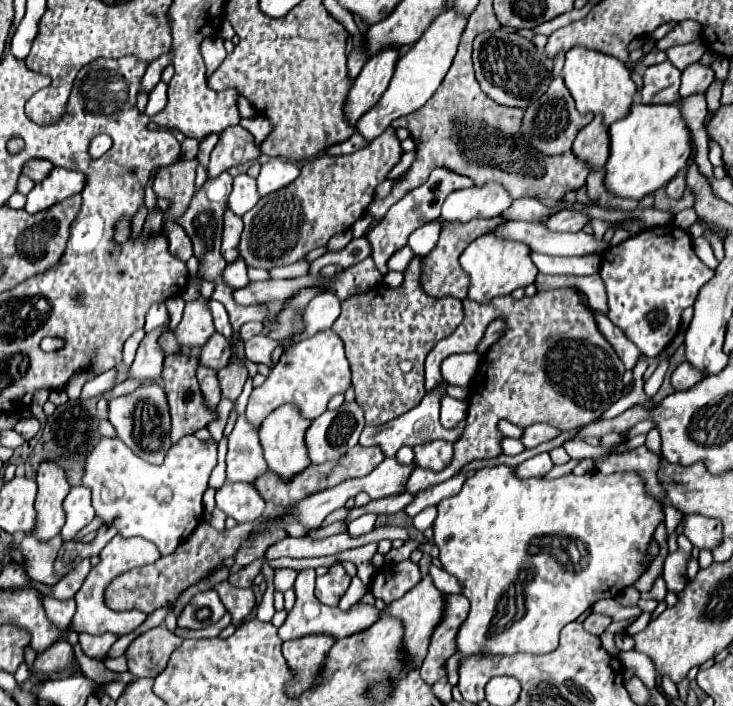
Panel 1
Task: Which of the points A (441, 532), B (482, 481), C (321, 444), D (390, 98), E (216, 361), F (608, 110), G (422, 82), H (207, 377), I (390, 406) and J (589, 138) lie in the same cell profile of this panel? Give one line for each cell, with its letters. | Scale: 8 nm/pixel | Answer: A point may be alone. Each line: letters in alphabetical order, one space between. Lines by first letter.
A B
C
D G
E
F
H
I
J

